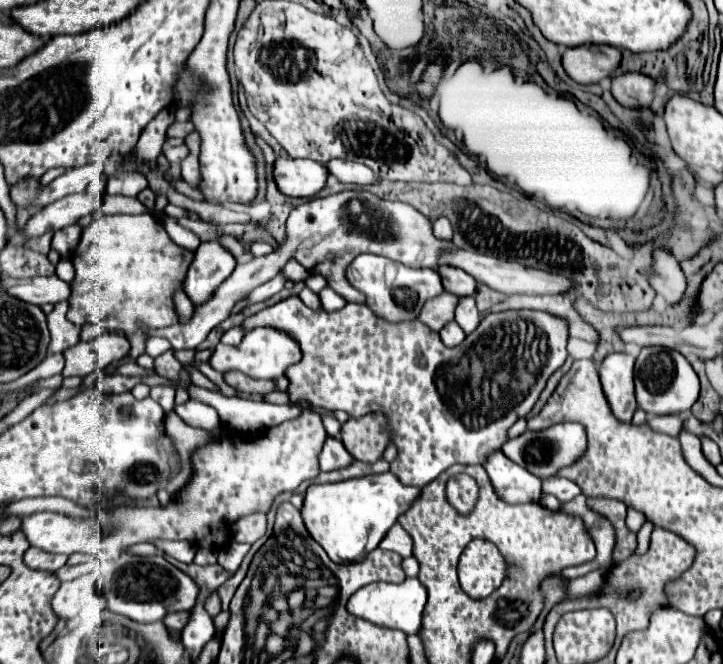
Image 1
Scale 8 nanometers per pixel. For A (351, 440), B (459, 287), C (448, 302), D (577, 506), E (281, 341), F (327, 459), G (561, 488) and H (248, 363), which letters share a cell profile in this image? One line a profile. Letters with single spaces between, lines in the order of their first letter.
A
B
C
D
E H
F
G

